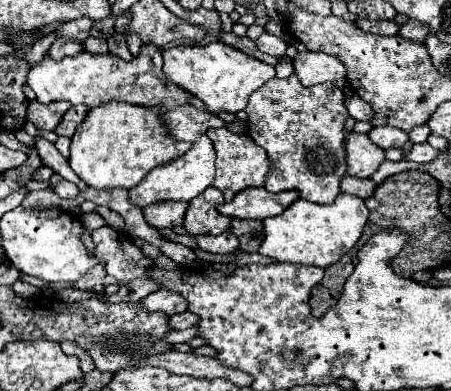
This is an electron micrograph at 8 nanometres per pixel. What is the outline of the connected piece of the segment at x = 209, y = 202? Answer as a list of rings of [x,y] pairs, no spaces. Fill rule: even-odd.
[[[207,188],[197,198],[189,202],[189,208],[185,212],[183,228],[191,236],[199,234],[221,234],[229,228],[231,218],[217,212],[217,204],[223,204],[223,192],[217,188]]]

